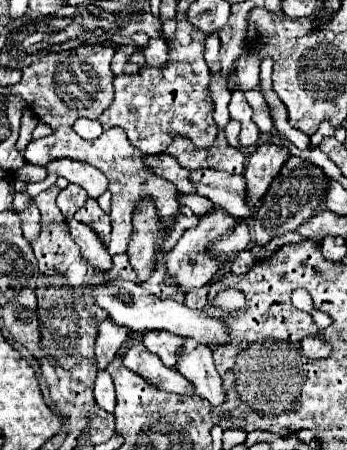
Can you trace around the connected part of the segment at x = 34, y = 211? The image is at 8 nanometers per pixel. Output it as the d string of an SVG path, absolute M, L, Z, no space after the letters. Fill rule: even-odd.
M31 205L27 209L18 212L18 215L22 222L23 235L32 244L40 233L40 211L37 207Z

